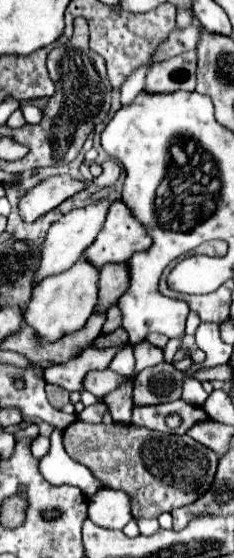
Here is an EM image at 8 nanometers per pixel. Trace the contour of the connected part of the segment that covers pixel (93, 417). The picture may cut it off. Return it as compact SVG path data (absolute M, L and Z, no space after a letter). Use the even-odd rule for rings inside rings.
M100 401L100 403L96 403L96 405L90 405L90 407L86 407L84 411L82 411L82 415L78 415L82 421L86 421L86 423L100 423L102 421L102 415L106 413L108 409L106 409L106 405L104 405L104 401Z

